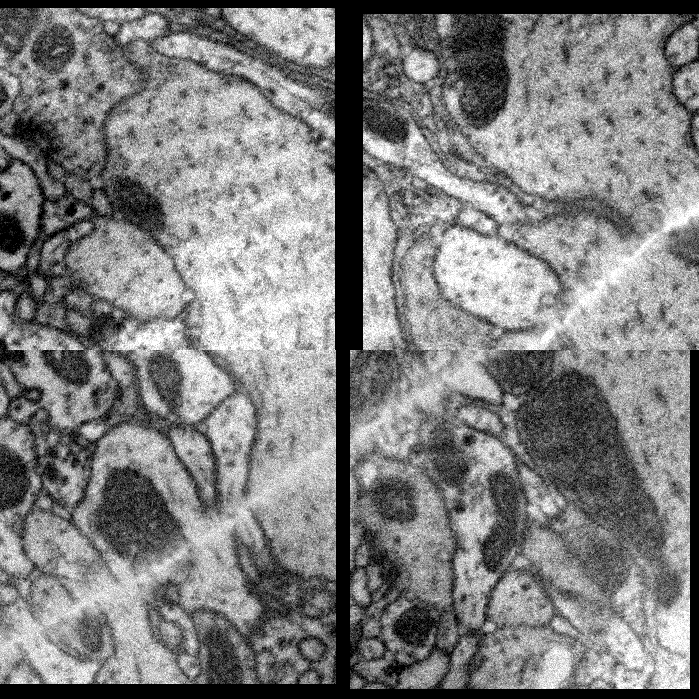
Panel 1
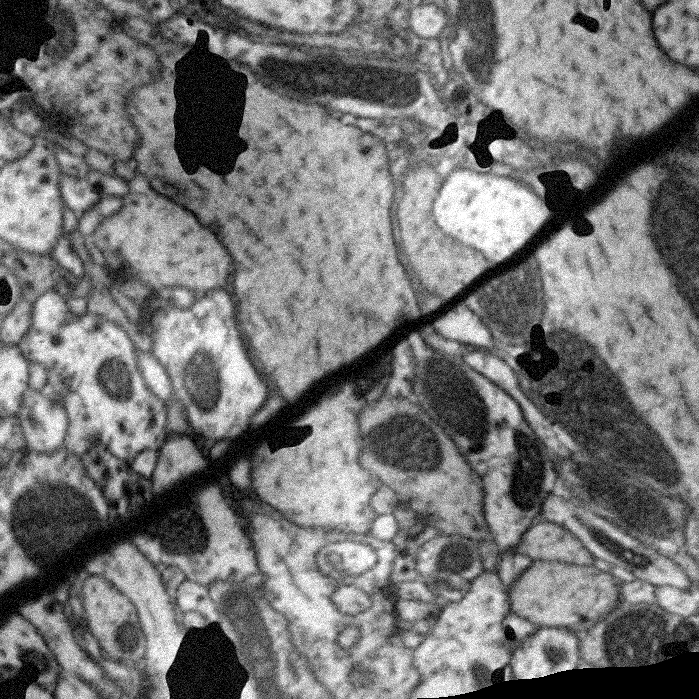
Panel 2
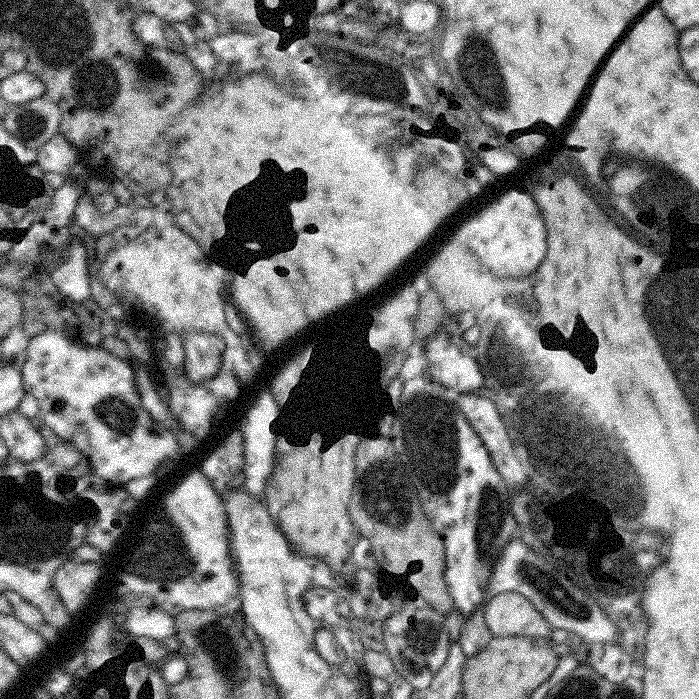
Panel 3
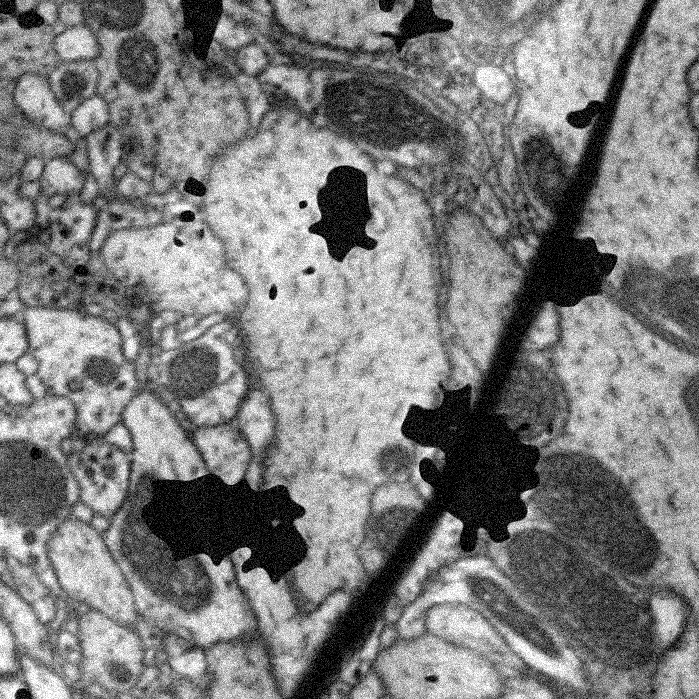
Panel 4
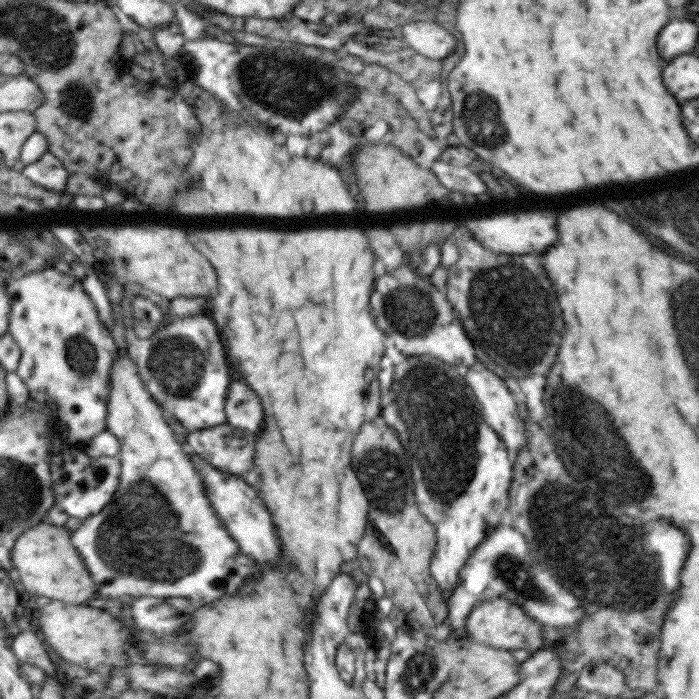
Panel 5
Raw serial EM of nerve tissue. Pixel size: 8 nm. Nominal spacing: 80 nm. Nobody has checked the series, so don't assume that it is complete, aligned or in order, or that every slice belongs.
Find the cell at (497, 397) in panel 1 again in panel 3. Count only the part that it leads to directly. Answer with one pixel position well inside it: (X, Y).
(448, 358)

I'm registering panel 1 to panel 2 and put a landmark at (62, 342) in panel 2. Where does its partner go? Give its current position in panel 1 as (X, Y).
(14, 342)

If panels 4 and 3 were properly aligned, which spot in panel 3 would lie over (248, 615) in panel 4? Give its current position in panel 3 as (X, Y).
(227, 583)

